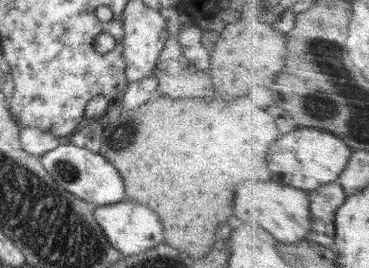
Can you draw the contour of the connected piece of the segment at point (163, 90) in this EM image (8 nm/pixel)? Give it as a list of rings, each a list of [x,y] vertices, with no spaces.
[[[172,34],[166,40],[153,72],[154,78],[160,81],[158,95],[174,98],[216,97],[210,73],[198,70],[184,57],[178,34]]]

